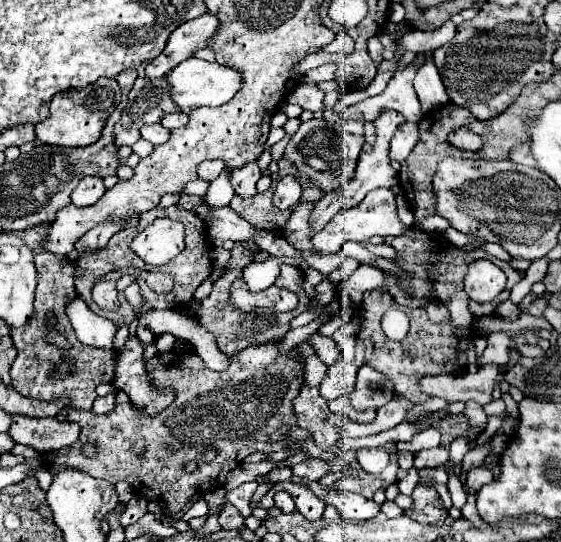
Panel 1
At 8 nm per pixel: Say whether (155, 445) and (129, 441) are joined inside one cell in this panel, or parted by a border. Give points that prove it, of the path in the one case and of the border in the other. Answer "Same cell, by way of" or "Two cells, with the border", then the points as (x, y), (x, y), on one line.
Same cell, by way of (143, 432)

